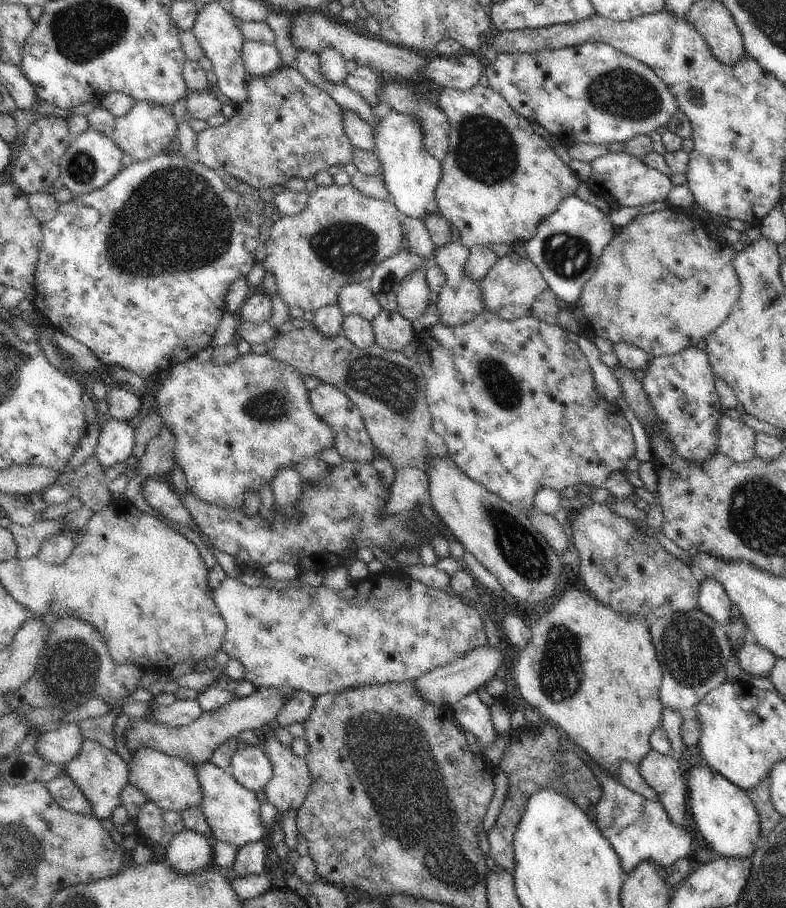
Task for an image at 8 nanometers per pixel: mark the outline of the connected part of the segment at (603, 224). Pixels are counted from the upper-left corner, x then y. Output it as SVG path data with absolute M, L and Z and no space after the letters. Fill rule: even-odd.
M574 194L567 196L552 214L540 221L536 236L524 247L528 258L540 269L552 292L570 305L578 300L582 287L592 278L602 251L617 230L609 214Z

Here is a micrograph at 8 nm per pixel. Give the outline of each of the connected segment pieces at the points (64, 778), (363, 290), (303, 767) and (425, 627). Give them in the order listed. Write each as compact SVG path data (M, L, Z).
M62 772L49 780L44 786L52 795L52 798L63 808L73 813L94 816L91 812L91 804L84 796L80 787L67 775Z
M365 283L344 285L336 298L337 305L345 317L358 315L364 320L372 322L383 311L373 292L370 292Z
M275 736L264 737L262 749L266 752L273 766L272 780L265 786L267 801L276 806L279 817L288 811L297 812L311 791L311 784L313 783L313 776L307 761L305 758L295 755L290 749L282 747L282 744L278 742Z
M393 569L370 573L364 580L352 581L346 588L339 591L325 584L317 587L291 585L281 590L261 586L249 587L235 578L228 577L222 582L220 588L214 590L213 597L227 626L221 649L228 653L229 658L239 658L242 661L245 666L245 680L250 680L256 689L277 688L306 691L318 698L322 695L337 695L357 686L372 686L387 682L405 683L406 681L415 681L434 669L449 665L478 647L489 646L486 626L481 619L482 614L476 610L472 601L464 599L463 596L448 595L445 590L431 589L419 580L412 578L408 573Z

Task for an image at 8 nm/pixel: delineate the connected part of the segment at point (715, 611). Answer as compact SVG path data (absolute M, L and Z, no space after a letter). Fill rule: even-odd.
M699 577L698 608L711 616L718 624L726 626L732 618L731 600L717 578Z

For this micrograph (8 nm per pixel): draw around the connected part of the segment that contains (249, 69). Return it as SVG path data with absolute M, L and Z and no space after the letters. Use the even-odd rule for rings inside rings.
M245 39L242 60L249 78L266 77L280 68L278 50L274 45Z

